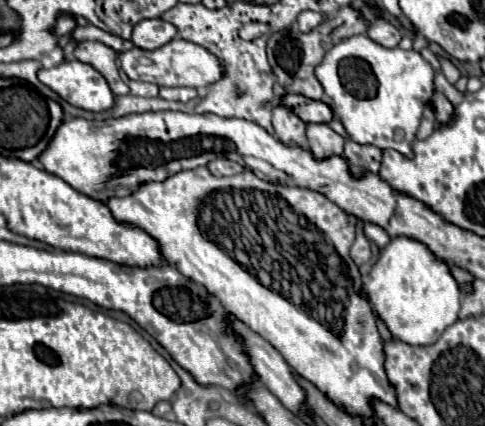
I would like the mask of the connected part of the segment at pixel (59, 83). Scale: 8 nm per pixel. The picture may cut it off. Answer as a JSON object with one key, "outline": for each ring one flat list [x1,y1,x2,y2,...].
{"outline":[[65,60,55,68,39,70,39,80,71,106,83,110,103,112,115,104,107,80,103,80,95,68,79,60]]}

